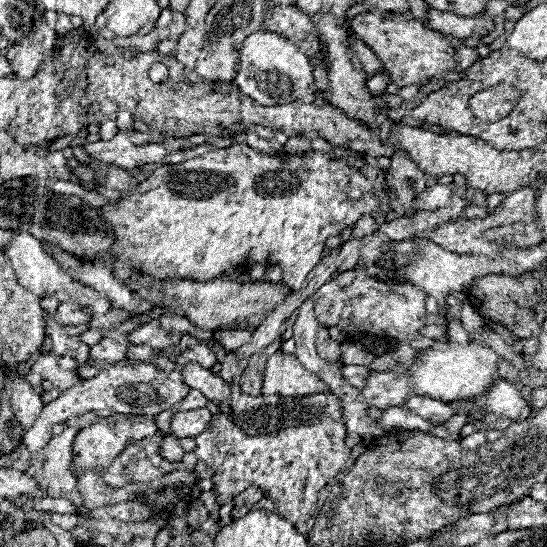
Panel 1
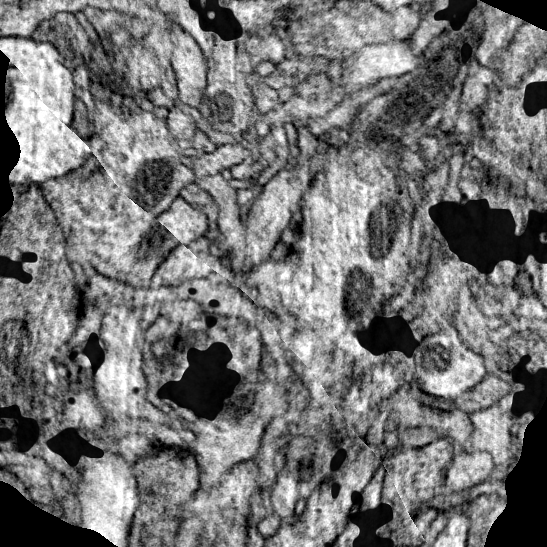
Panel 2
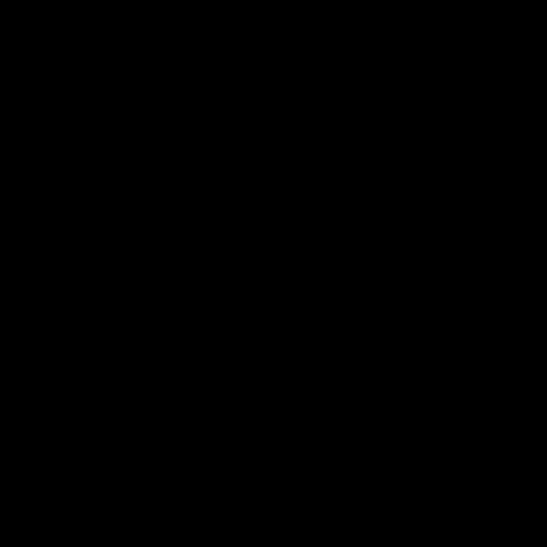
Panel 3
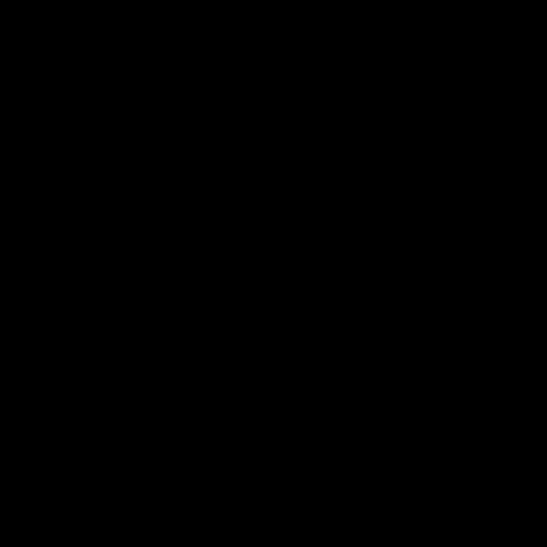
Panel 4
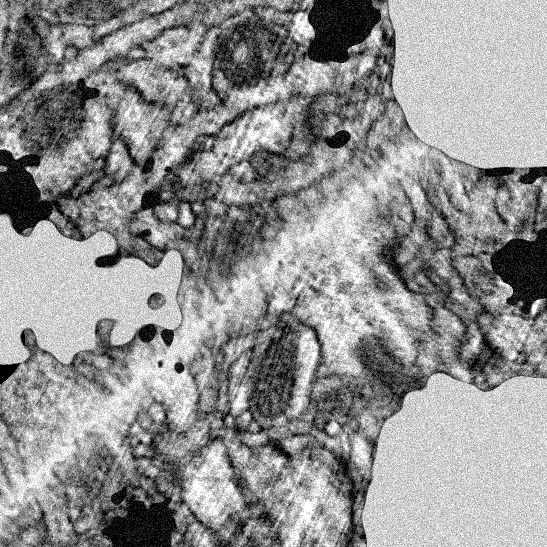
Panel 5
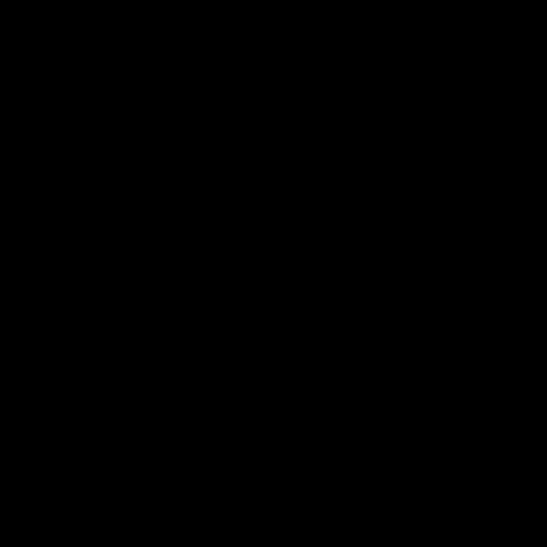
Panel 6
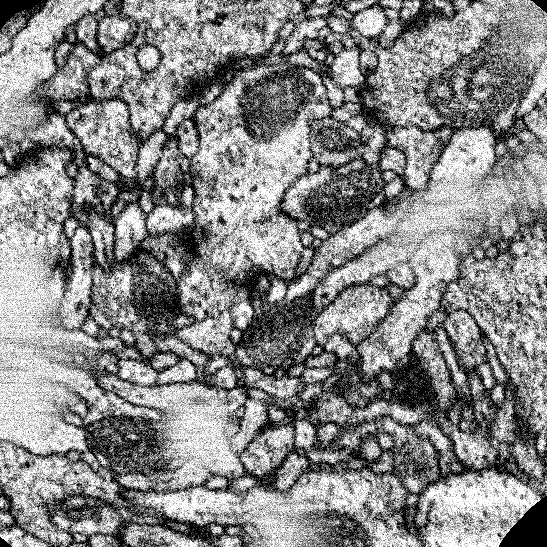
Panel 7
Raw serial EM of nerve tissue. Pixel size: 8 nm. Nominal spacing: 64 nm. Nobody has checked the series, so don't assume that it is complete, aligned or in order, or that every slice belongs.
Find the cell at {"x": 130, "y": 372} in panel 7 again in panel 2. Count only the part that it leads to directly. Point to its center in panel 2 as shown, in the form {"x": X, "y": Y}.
{"x": 413, "y": 163}

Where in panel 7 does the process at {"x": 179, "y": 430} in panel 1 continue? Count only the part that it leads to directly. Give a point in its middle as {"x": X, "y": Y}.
{"x": 283, "y": 476}

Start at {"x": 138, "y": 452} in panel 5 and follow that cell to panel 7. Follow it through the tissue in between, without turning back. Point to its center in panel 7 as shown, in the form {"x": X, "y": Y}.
{"x": 468, "y": 156}

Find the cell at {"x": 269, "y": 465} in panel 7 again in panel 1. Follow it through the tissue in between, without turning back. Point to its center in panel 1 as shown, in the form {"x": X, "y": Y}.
{"x": 95, "y": 447}

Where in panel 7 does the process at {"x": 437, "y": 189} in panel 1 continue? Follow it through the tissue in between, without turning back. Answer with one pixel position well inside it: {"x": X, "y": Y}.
{"x": 346, "y": 64}

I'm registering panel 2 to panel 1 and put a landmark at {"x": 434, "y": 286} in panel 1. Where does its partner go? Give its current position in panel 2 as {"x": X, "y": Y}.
{"x": 207, "y": 431}

